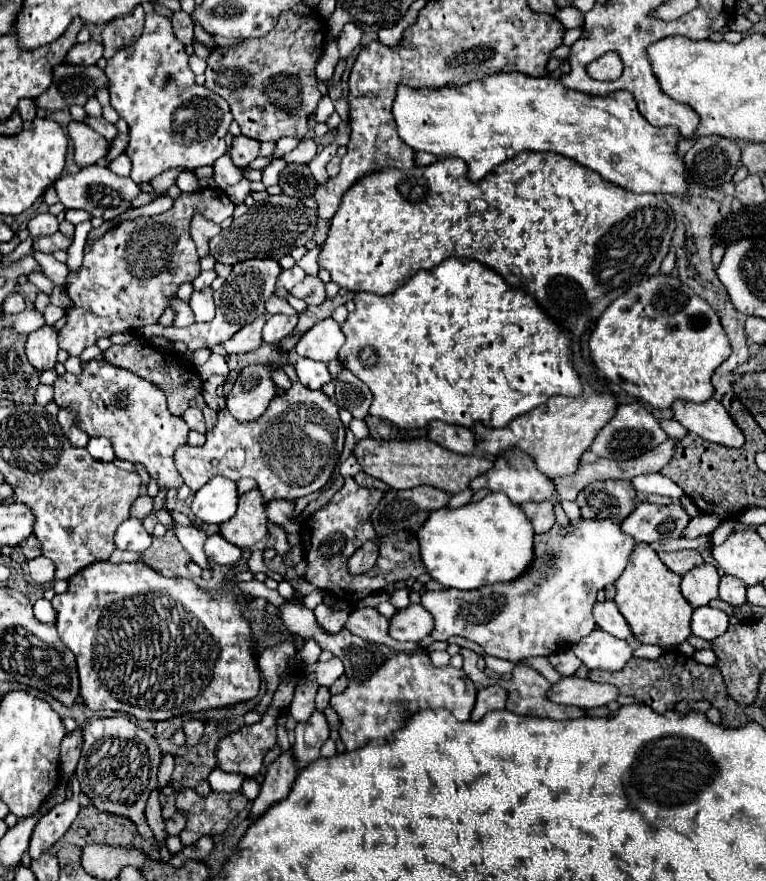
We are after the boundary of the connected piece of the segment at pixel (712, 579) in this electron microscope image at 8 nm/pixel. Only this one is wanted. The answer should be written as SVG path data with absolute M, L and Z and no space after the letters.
M705 563L683 575L681 593L689 601L689 605L697 609L717 597L717 585L719 585L717 569Z

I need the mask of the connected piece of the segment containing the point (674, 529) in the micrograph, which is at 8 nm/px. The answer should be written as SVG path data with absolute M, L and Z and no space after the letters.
M639 503L623 521L623 531L637 543L653 543L659 539L681 537L681 531L687 523L689 517L681 505Z

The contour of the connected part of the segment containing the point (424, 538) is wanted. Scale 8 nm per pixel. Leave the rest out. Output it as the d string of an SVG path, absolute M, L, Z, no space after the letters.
M487 493L477 503L431 511L417 531L419 555L431 579L453 589L475 589L495 581L511 581L531 563L533 527L523 511L503 493Z

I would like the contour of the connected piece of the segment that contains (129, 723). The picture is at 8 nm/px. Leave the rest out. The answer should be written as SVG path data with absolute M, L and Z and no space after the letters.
M93 717L83 725L83 751L75 773L79 777L81 791L99 811L129 815L139 823L141 833L147 833L151 829L145 827L145 803L149 793L157 787L159 761L161 751L155 737L137 727L131 717Z

